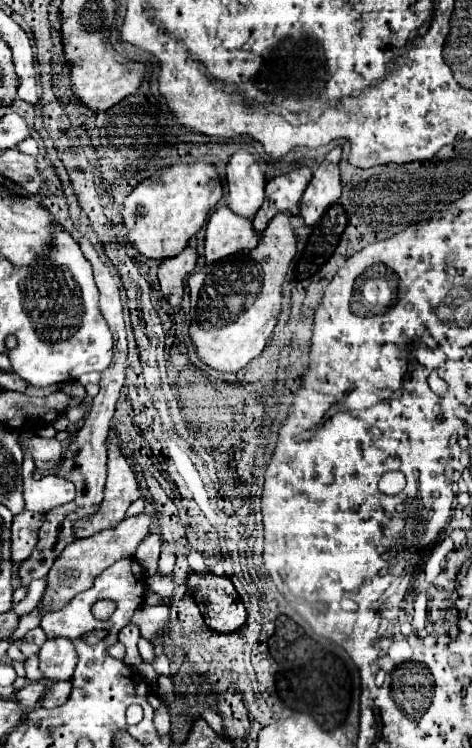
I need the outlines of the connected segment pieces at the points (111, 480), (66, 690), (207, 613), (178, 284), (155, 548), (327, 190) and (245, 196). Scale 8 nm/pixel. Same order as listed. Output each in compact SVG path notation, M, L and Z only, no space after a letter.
M107 441L109 449L109 463L107 463L107 483L105 483L105 497L97 509L97 513L89 515L83 521L75 521L73 531L77 539L91 537L93 533L99 533L103 529L111 529L113 525L119 525L129 505L139 499L139 487L137 479L121 455L119 447Z
M57 681L45 691L45 695L41 699L41 707L45 707L45 709L59 707L67 701L69 693L71 693L71 681Z
M191 573L187 585L197 601L205 623L217 633L233 633L247 623L247 611L231 579L213 573Z
M187 245L179 255L165 259L159 267L159 283L161 283L161 291L167 297L169 305L181 305L183 301L183 283L187 279L187 275L195 269L197 265L197 249Z
M147 535L141 545L137 547L137 561L141 561L141 567L145 569L147 575L157 573L157 561L159 561L159 551L161 551L161 537L159 535Z
M335 147L327 159L319 165L319 169L313 173L313 179L309 181L299 211L305 219L305 225L315 225L325 209L333 205L341 197L341 175L339 175L339 161L341 161L341 147Z
M239 149L231 155L227 163L227 187L227 205L237 215L253 217L259 211L265 197L265 175L251 153Z

